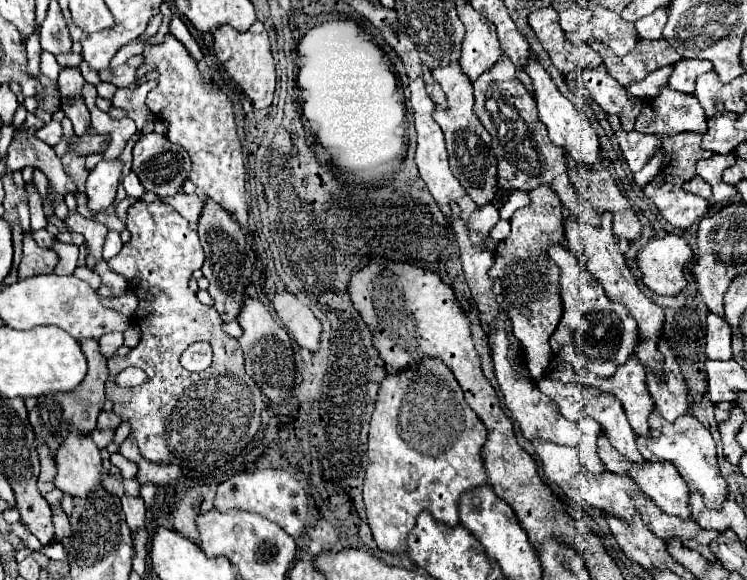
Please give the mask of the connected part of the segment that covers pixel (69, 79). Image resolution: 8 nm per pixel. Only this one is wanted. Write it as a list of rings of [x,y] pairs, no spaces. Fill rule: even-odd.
[[[61,69],[57,83],[59,83],[61,101],[67,103],[71,99],[81,97],[81,89],[85,85],[85,79],[83,79],[83,75],[81,75],[79,69]]]

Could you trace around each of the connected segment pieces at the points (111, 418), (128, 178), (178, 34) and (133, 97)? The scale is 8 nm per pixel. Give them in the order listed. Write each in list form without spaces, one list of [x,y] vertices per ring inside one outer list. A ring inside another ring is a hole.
[[[111,411],[111,413],[101,413],[99,421],[97,421],[97,429],[117,429],[119,427],[119,417]]]
[[[130,171],[125,176],[122,184],[126,194],[131,195],[131,197],[135,197],[135,199],[141,199],[141,197],[145,195],[145,189],[143,189],[143,185],[139,183],[139,178],[133,171]]]
[[[171,15],[171,21],[169,21],[169,31],[171,31],[171,35],[175,37],[175,39],[179,39],[185,47],[187,47],[187,51],[199,61],[201,57],[203,57],[203,53],[201,53],[201,49],[199,49],[199,45],[197,45],[197,41],[193,39],[193,35],[189,33],[189,29],[185,27],[185,23],[177,17],[177,15]]]
[[[147,81],[147,83],[141,83],[141,85],[133,87],[133,89],[117,89],[117,93],[113,97],[113,105],[123,109],[125,115],[129,115],[137,123],[139,131],[143,131],[143,127],[149,121],[155,121],[155,115],[151,113],[151,109],[145,103],[147,93],[153,87],[155,87],[155,81]]]

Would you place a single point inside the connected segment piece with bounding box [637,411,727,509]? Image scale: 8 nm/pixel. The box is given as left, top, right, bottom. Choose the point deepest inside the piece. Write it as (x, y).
(687, 444)

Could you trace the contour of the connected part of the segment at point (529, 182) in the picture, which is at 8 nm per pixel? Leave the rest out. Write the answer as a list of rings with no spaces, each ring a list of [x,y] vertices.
[[[501,55],[501,59],[489,71],[485,71],[485,75],[479,75],[473,81],[473,89],[475,89],[475,115],[489,131],[491,147],[499,161],[497,167],[499,187],[507,191],[511,189],[531,191],[539,183],[547,183],[559,195],[563,205],[575,215],[575,209],[579,205],[579,195],[567,175],[565,151],[561,151],[561,147],[557,147],[555,143],[549,143],[545,125],[541,125],[539,129],[535,99],[525,89],[525,85],[515,77],[513,63],[509,63],[509,59]]]

